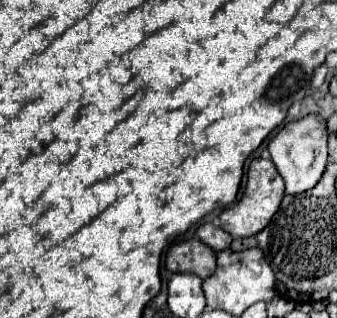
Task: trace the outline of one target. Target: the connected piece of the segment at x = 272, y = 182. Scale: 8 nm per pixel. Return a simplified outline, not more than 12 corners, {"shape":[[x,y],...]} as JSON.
{"shape":[[252,159],[242,199],[220,213],[238,237],[262,231],[284,181],[270,159]]}

